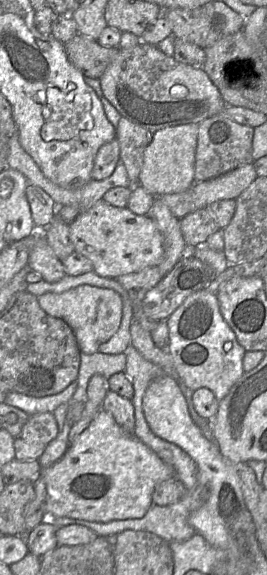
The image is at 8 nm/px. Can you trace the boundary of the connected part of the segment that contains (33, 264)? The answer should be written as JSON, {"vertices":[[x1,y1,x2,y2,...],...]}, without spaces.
{"vertices":[[45,238,36,241,31,248,28,266,49,283,58,282,66,275,63,262,55,255]]}

